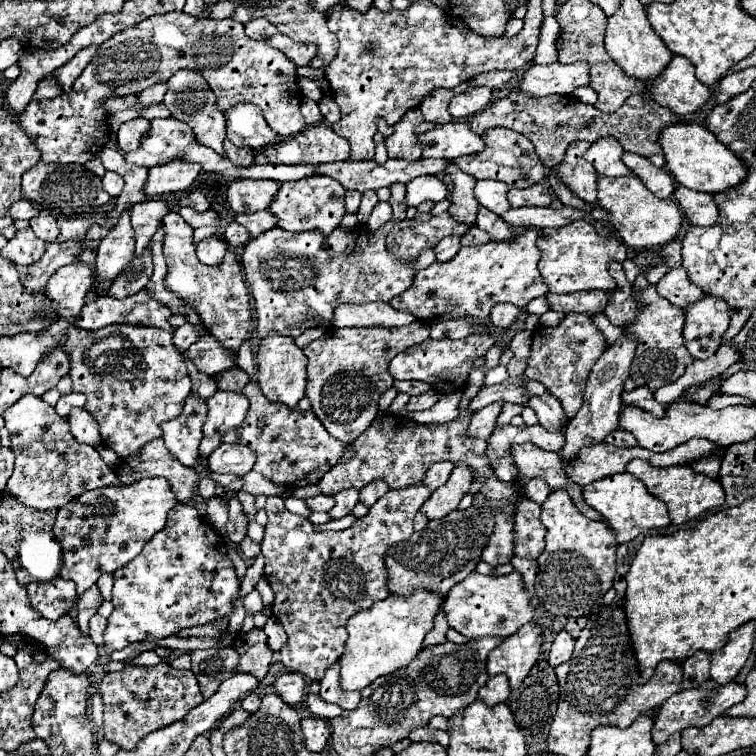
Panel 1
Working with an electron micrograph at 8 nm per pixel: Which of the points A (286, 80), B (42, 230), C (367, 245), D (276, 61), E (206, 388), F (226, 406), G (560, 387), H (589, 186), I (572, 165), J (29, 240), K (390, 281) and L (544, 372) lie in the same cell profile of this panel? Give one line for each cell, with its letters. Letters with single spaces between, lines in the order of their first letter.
A D
B
C K
E
F
G L
H I
J

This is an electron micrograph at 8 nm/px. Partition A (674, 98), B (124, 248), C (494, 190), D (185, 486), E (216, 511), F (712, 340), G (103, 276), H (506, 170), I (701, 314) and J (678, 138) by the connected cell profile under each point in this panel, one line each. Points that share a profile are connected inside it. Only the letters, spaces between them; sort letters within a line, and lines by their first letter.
A
B G
C
D
E
F I
H
J

